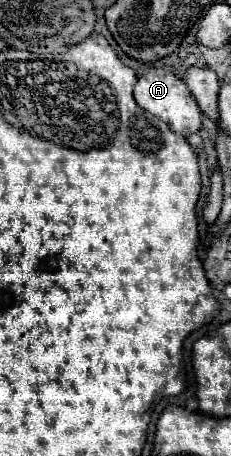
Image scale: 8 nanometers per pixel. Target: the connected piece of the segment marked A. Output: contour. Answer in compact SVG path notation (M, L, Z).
M150 66L138 78L138 82L134 86L134 98L136 98L140 108L148 110L150 114L154 114L162 122L166 122L172 132L182 134L184 138L200 132L200 128L202 128L202 110L200 110L198 102L194 100L190 88L180 78L176 78L170 70L166 70L166 68Z

